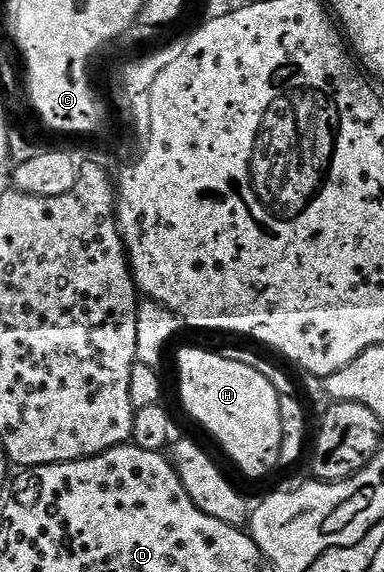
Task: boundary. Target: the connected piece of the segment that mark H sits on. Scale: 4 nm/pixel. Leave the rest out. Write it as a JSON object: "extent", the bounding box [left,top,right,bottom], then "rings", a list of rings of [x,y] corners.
{"extent":[177,347,283,479],"rings":[[[185,347],[177,355],[177,379],[181,382],[181,403],[185,411],[201,427],[206,427],[213,434],[213,439],[229,454],[229,459],[245,475],[253,479],[261,479],[272,467],[278,466],[277,458],[283,437],[283,425],[279,413],[281,396],[277,394],[275,385],[263,377],[263,373],[255,373],[251,365],[243,365],[231,360],[224,353],[204,351],[201,347]]]}

